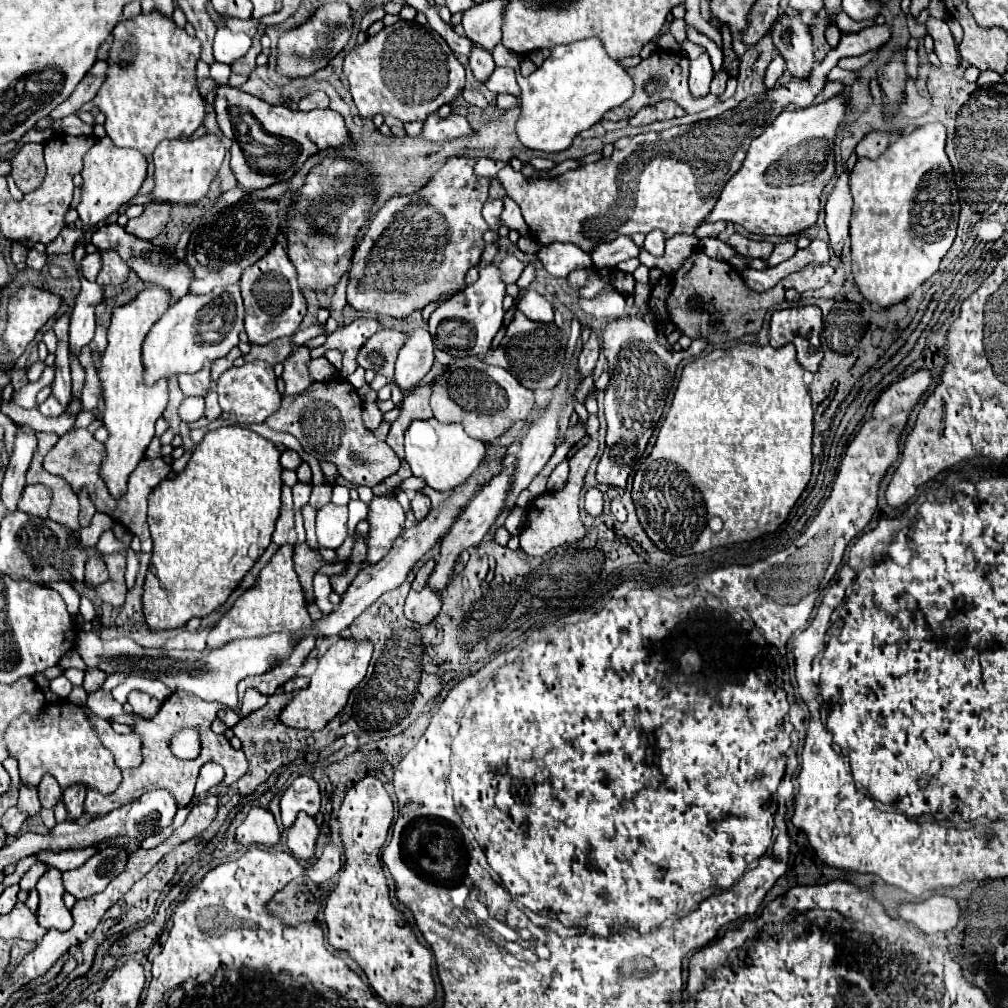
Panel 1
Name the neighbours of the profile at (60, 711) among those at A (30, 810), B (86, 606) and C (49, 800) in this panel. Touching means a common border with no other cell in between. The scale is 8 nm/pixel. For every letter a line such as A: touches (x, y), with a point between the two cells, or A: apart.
A: touches (28, 786)
B: apart
C: touches (51, 777)

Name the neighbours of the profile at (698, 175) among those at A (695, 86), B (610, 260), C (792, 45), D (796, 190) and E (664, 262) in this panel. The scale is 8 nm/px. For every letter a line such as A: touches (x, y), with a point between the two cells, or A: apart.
A: apart
B: touches (609, 240)
C: touches (810, 75)
D: touches (742, 162)
E: touches (679, 234)

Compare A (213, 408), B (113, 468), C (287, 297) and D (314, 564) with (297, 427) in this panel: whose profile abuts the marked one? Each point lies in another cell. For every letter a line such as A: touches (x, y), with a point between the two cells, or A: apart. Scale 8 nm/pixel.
A: apart
B: apart
C: apart
D: apart

